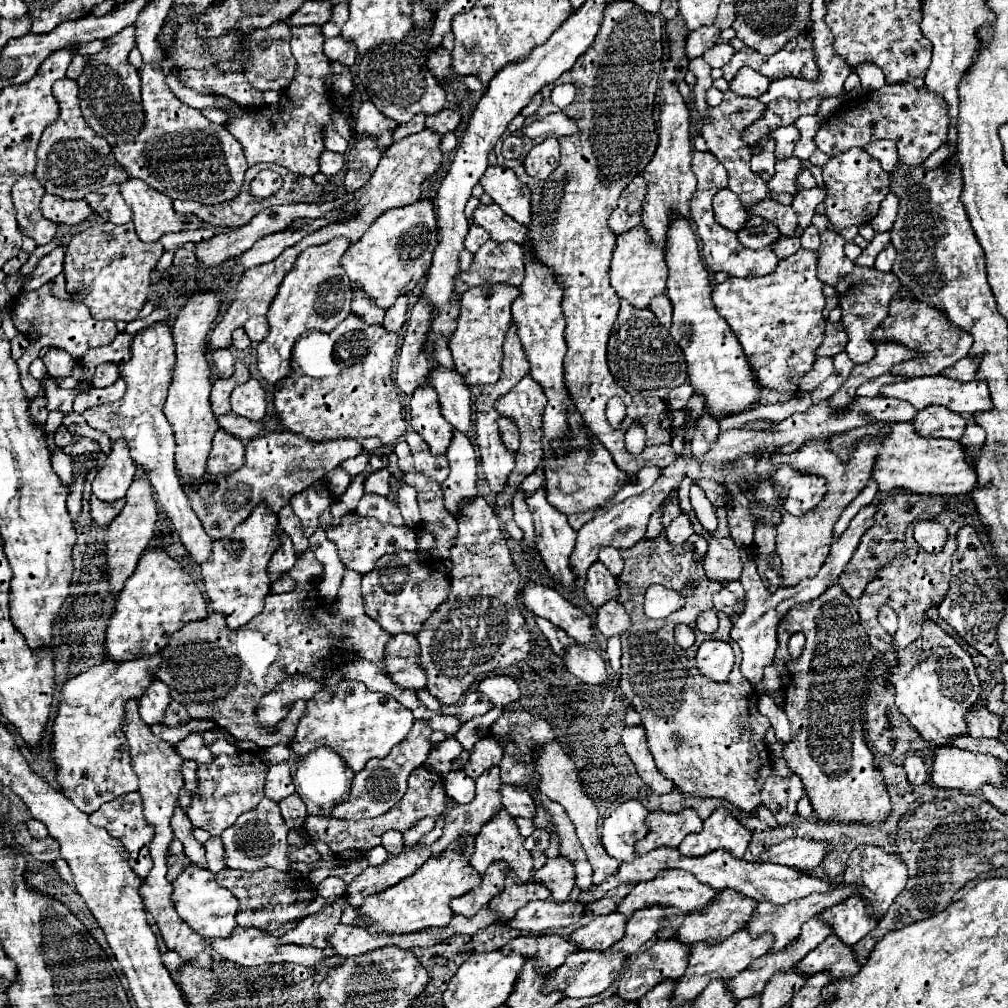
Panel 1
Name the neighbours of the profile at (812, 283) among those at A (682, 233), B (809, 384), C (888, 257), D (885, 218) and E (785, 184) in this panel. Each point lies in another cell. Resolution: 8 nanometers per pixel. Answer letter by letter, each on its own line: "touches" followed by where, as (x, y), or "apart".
A: touches (734, 335)
B: touches (806, 373)
C: apart
D: apart
E: apart

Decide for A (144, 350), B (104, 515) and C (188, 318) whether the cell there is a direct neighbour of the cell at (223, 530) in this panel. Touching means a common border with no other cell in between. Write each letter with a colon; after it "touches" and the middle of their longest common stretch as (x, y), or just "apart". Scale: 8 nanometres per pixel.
A: touches (194, 511)
B: apart
C: touches (189, 478)

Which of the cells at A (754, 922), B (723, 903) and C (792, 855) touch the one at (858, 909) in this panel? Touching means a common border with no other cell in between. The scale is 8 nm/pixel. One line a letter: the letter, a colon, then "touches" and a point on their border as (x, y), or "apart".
A: touches (836, 904)
B: apart
C: apart

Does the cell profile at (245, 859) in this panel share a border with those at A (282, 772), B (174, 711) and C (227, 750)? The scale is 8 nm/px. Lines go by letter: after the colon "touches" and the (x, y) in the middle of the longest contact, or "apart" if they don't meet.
A: touches (271, 799)
B: apart
C: touches (240, 814)

